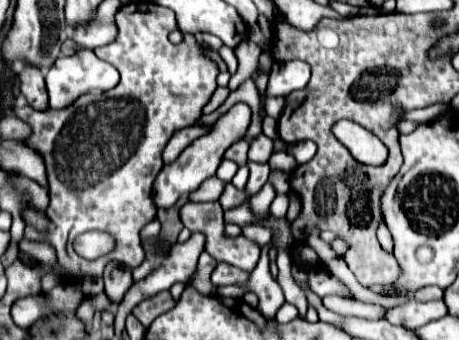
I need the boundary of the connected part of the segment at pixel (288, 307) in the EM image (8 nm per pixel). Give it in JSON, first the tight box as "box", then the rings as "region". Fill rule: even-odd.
{"box":[275,302,299,324],"region":[[[285,302],[285,306],[279,308],[279,312],[277,312],[277,316],[275,316],[275,320],[277,320],[279,324],[287,324],[287,322],[291,322],[291,320],[295,320],[295,318],[299,318],[299,310],[297,310],[293,304],[287,304],[287,302]]]}

